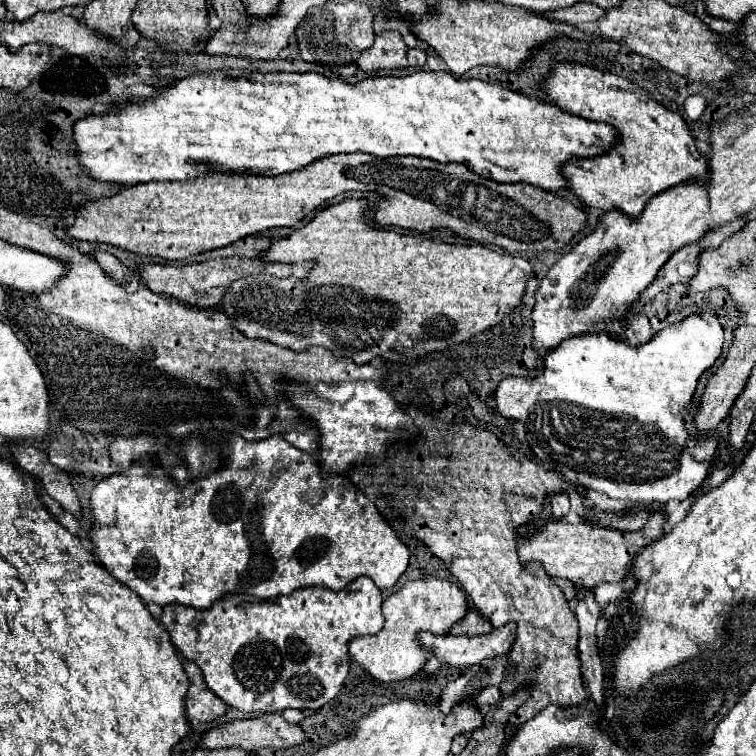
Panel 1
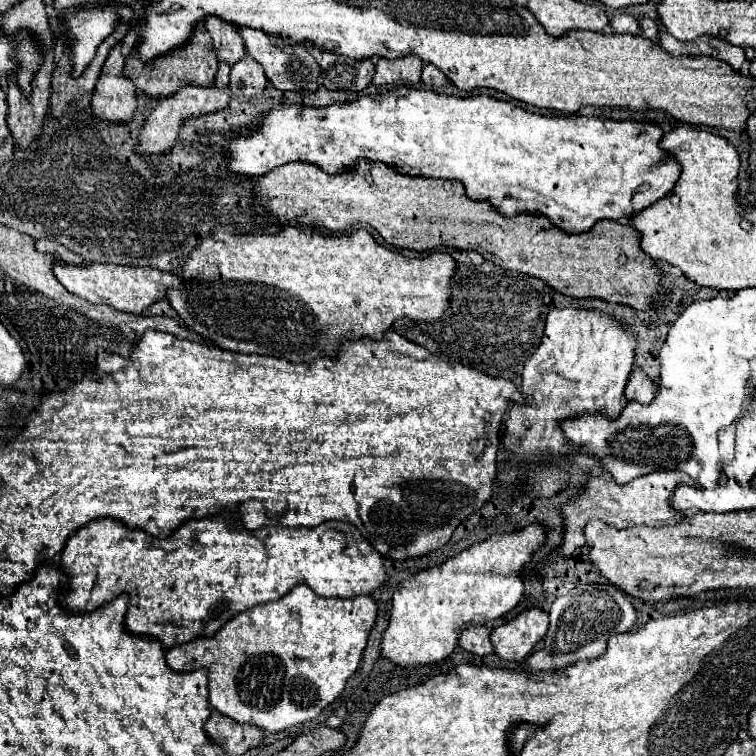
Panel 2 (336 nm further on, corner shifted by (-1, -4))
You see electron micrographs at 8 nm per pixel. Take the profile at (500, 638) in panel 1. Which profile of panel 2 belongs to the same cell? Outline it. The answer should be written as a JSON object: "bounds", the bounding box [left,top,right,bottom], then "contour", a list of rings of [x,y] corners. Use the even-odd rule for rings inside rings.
{"bounds":[490,609,548,661],"contour":[[[530,609],[510,619],[508,623],[494,627],[490,641],[494,653],[504,661],[522,661],[536,643],[546,635],[548,613],[542,609]]]}

